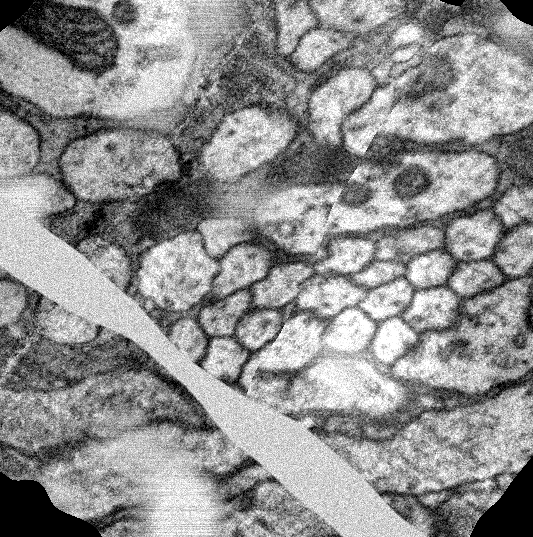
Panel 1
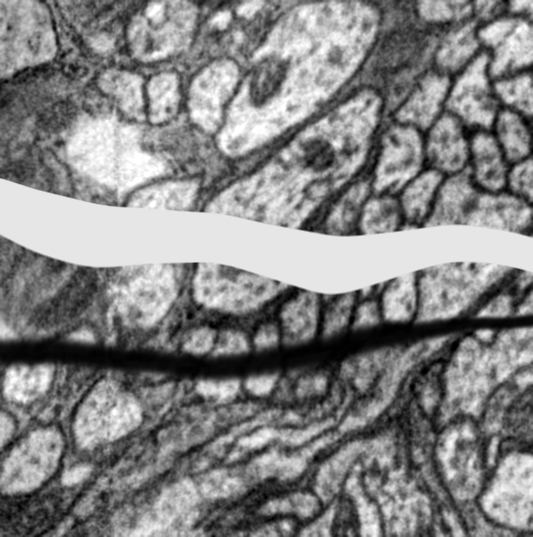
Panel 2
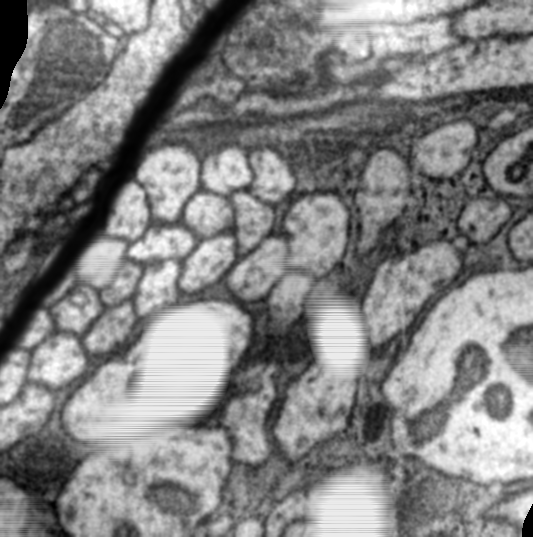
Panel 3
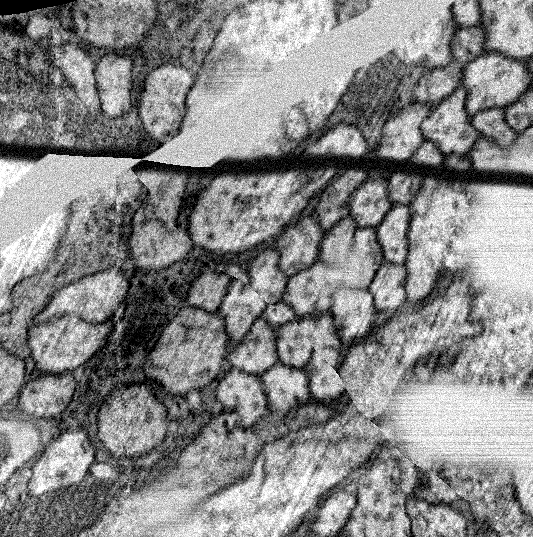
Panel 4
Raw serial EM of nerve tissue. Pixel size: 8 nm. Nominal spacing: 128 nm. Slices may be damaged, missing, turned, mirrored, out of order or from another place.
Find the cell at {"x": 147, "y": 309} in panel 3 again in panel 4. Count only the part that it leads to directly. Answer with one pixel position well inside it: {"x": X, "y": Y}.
{"x": 299, "y": 246}

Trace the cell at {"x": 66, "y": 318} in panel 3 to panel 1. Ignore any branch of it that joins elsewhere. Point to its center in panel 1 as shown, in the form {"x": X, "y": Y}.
{"x": 430, "y": 271}

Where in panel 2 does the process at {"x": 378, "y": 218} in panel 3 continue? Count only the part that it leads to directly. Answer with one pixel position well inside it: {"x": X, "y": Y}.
{"x": 107, "y": 414}

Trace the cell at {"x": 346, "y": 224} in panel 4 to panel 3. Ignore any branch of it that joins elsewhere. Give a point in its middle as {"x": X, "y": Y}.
{"x": 124, "y": 285}

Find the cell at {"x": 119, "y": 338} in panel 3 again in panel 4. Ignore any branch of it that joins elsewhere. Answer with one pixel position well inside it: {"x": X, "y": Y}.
{"x": 333, "y": 205}

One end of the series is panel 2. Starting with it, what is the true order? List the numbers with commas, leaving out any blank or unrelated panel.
2, 4, 1, 3

